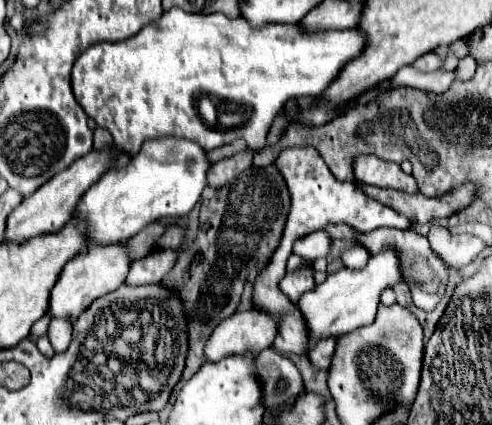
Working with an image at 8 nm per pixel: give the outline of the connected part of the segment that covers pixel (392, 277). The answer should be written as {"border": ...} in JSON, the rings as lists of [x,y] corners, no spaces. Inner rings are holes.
{"border":[[[385,251],[379,255],[371,255],[365,269],[355,271],[345,267],[337,273],[327,275],[327,279],[313,291],[303,293],[297,307],[299,311],[303,311],[303,319],[307,321],[307,333],[311,331],[311,337],[307,337],[307,351],[311,349],[311,345],[315,345],[315,341],[319,341],[319,337],[341,337],[363,325],[371,325],[377,313],[379,293],[399,281],[399,259],[393,251]]]}

